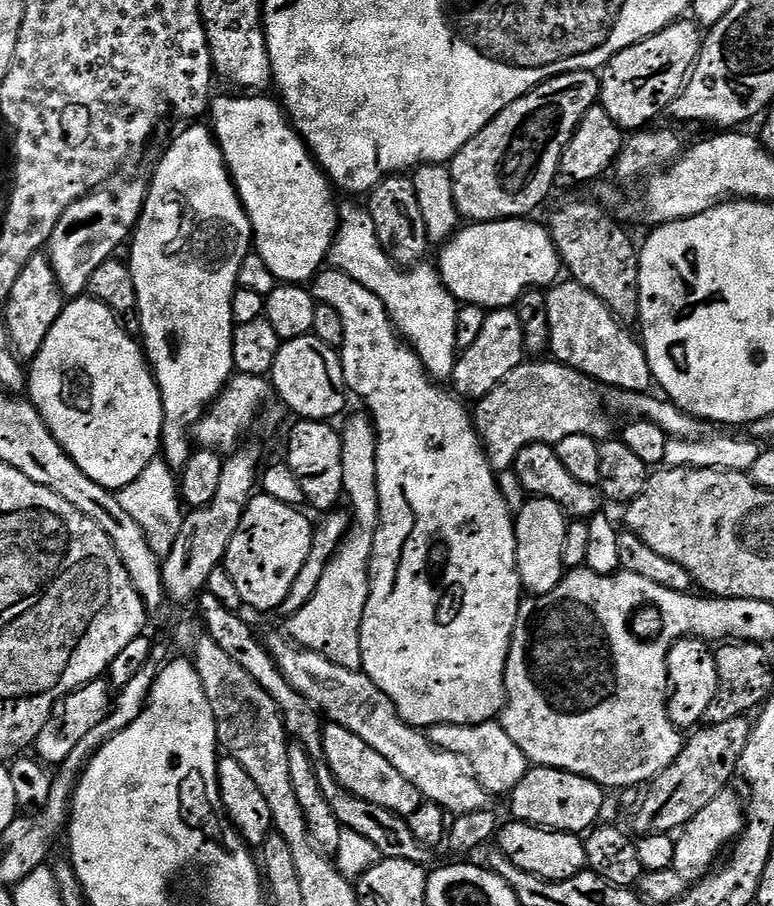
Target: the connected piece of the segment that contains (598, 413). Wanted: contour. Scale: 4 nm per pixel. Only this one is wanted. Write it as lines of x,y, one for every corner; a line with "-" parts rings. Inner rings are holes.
555,359
520,364
474,408
476,433
492,461
493,472
509,471
516,455
531,444
554,446
570,434
586,434
597,442
609,439
612,420
604,413
603,394
596,381

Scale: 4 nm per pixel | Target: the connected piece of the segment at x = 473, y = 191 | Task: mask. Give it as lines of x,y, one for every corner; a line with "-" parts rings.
595,71
564,72
553,75
538,87
521,96
515,104
506,106
450,162
454,202
461,217
468,222
524,218
543,202
557,183
562,150
576,133
576,128
600,98
600,78

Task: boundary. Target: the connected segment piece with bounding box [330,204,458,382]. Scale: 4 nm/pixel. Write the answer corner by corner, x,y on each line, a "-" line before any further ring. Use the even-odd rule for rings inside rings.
348,204
339,209
340,222
336,233
336,241
332,244
330,264
335,271
345,272
354,282
366,286
366,290
373,292
386,306
388,316
396,325
396,331
414,349
416,357
422,362
424,371
437,382
451,381
452,371
458,359
456,346
456,309
458,302
444,288
440,280
440,273
428,262
419,266
412,266
405,270
401,265
395,264
384,252
383,246
378,242
378,234
374,230
374,222
367,207

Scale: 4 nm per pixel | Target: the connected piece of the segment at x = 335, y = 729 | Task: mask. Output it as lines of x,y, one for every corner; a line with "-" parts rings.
331,722
324,724
324,759
328,761
334,778
346,791
374,806
382,806
406,818
414,814
422,803
420,791
406,782
406,778
402,778
402,774
398,774
382,754
378,754
378,750
366,746
358,734
350,734
350,730

